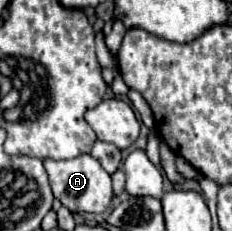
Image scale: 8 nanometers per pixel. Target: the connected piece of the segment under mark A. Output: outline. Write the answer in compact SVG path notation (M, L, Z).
M80 155L68 161L44 159L44 167L50 179L50 187L56 199L62 201L72 213L102 213L108 209L112 201L112 181L110 175L102 169L102 165L92 155Z

